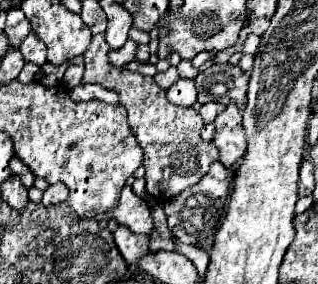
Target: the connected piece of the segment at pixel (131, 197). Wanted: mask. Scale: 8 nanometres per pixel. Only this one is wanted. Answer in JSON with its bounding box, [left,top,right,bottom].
[106,186,152,234]

